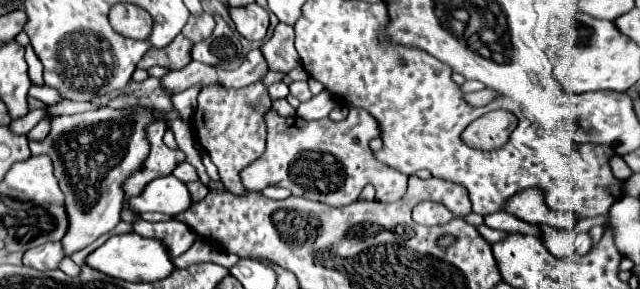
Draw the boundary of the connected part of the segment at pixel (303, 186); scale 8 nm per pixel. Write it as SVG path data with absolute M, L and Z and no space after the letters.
M273 109L265 115L267 121L267 151L247 169L241 171L241 179L249 191L261 191L267 185L277 185L289 189L293 195L307 197L311 201L321 201L333 207L349 205L357 201L361 189L371 183L376 189L376 200L381 202L395 202L403 197L407 189L407 175L397 173L381 163L377 163L375 155L367 147L373 137L379 137L379 125L377 121L363 109L349 109L349 115L345 121L333 123L331 119L319 119L319 121L303 121L299 117L279 117Z

